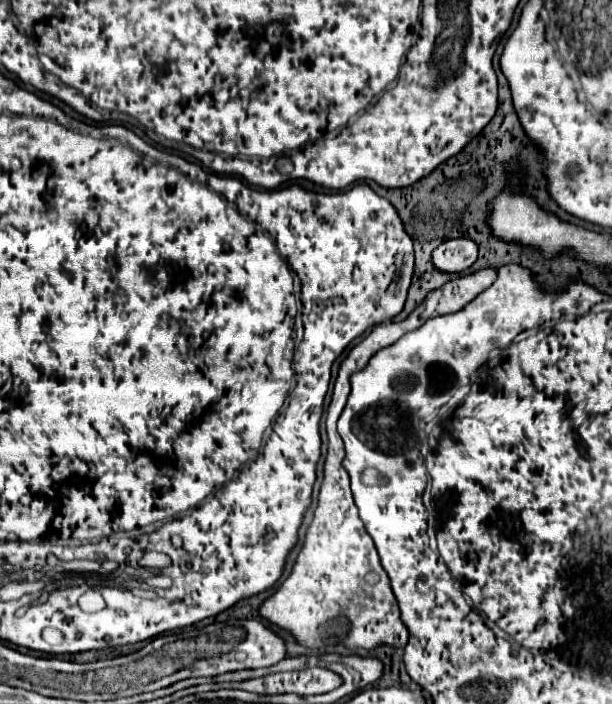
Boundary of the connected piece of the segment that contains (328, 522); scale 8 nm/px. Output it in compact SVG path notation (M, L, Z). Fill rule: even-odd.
M487 268L469 276L455 278L439 288L439 304L433 310L433 292L401 322L377 324L359 344L355 344L345 360L339 366L339 376L333 390L333 400L327 410L327 436L329 436L329 452L323 466L323 484L319 490L319 502L313 514L313 522L307 528L301 552L293 564L293 572L287 580L281 582L277 592L267 598L259 606L261 618L267 618L271 624L279 626L293 634L297 644L321 652L329 644L343 644L345 648L363 648L375 650L381 644L393 648L405 648L407 644L407 628L401 622L397 600L389 588L389 578L379 564L377 550L373 548L371 536L365 532L361 518L357 514L357 506L349 488L349 474L343 468L343 440L337 434L337 420L345 408L347 396L351 392L349 378L353 372L359 372L367 366L371 356L385 346L391 346L403 334L417 330L429 318L453 314L465 308L471 300L475 300L483 290L487 290L495 282L497 270Z

